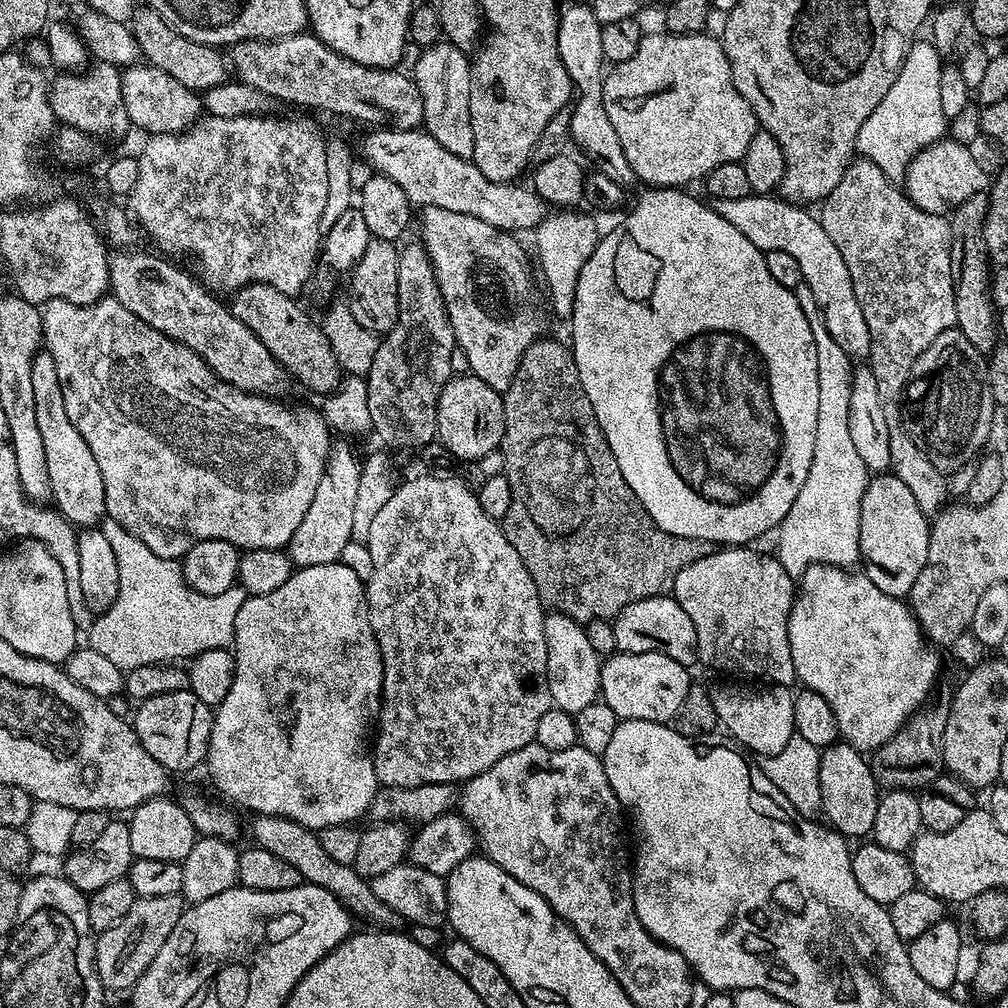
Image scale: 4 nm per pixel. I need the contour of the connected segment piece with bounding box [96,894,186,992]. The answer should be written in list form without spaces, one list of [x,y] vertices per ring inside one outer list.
[[[165,894],[161,897],[139,897],[126,913],[126,918],[110,930],[96,936],[96,969],[100,984],[105,991],[129,991],[142,974],[154,962],[154,954],[162,950],[162,942],[170,938],[170,930],[178,926],[178,918],[184,913],[186,901],[183,896]]]

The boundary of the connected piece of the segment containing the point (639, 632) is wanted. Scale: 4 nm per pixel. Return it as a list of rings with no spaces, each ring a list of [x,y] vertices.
[[[671,595],[630,602],[630,606],[626,606],[616,615],[615,620],[612,621],[612,629],[614,642],[619,651],[634,654],[657,652],[666,654],[666,658],[674,658],[674,662],[685,666],[697,663],[694,622],[690,622],[686,610],[682,610],[682,606],[678,606],[678,602],[672,599]]]

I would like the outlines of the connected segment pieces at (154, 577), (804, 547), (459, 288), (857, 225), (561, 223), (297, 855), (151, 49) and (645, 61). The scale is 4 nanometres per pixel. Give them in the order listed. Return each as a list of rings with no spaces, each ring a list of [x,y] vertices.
[[[105,518],[98,527],[106,534],[118,562],[118,598],[114,598],[114,606],[110,606],[108,612],[93,619],[92,627],[86,632],[87,647],[98,650],[98,654],[103,654],[109,662],[114,662],[114,666],[127,673],[147,664],[184,662],[206,650],[228,648],[235,641],[238,610],[242,610],[246,598],[243,588],[233,586],[230,590],[222,590],[222,594],[198,594],[198,590],[184,581],[184,569],[177,561],[154,554],[146,542],[134,538],[134,534],[118,526],[118,522]]]
[[[810,319],[810,334],[814,334],[814,346],[818,350],[818,430],[814,438],[814,458],[810,462],[810,474],[806,474],[806,482],[802,490],[798,490],[798,498],[794,498],[794,506],[790,506],[790,514],[780,523],[780,552],[778,558],[793,578],[799,577],[812,564],[834,564],[852,566],[860,560],[860,511],[862,510],[862,494],[866,490],[870,473],[862,462],[858,449],[850,438],[850,386],[854,370],[853,361],[830,338],[826,326],[819,319]]]
[[[430,206],[419,209],[418,224],[419,220],[418,239],[432,263],[459,355],[464,355],[471,375],[502,394],[522,354],[545,335],[545,305],[532,281],[533,265],[528,265],[528,256],[513,233],[489,226],[482,218]]]
[[[866,158],[853,159],[852,164],[842,174],[842,182],[823,200],[818,208],[818,219],[822,230],[830,234],[846,270],[850,270],[850,282],[854,282],[854,294],[858,294],[858,306],[862,306],[862,318],[866,318],[866,330],[870,332],[870,354],[867,363],[878,382],[878,398],[882,398],[882,414],[886,414],[886,426],[890,426],[890,469],[891,475],[902,478],[910,489],[918,510],[929,518],[935,517],[945,507],[947,485],[945,473],[939,472],[914,446],[910,434],[904,428],[902,397],[908,380],[912,376],[914,362],[946,330],[956,327],[956,307],[954,306],[954,286],[952,285],[952,226],[947,215],[935,216],[914,206],[907,195],[893,181],[882,174],[874,162]]]
[[[556,210],[544,217],[543,222],[534,229],[534,237],[536,236],[536,256],[540,259],[540,268],[538,264],[538,272],[544,275],[544,284],[548,287],[548,296],[546,292],[546,300],[558,315],[564,318],[571,317],[574,310],[574,294],[578,288],[578,274],[582,274],[582,266],[586,266],[586,258],[590,258],[590,254],[594,254],[596,243],[600,241],[602,235],[601,229],[596,229],[596,224],[588,216],[576,214],[574,210]]]
[[[256,814],[251,819],[251,843],[262,850],[270,850],[270,854],[278,854],[278,858],[290,862],[290,866],[294,866],[294,870],[298,870],[303,883],[322,886],[322,890],[330,890],[330,894],[334,894],[334,898],[338,898],[338,902],[342,906],[346,906],[349,912],[355,914],[359,919],[361,916],[368,923],[365,925],[371,926],[373,929],[396,930],[401,927],[400,916],[394,910],[390,910],[390,906],[386,906],[386,902],[382,902],[382,898],[378,898],[374,894],[371,883],[365,877],[358,875],[353,865],[334,862],[334,858],[326,855],[326,850],[322,850],[319,835],[313,829],[281,816]]]
[[[143,6],[137,7],[130,17],[133,37],[137,39],[142,57],[158,70],[166,70],[170,78],[178,78],[182,86],[191,92],[202,94],[207,88],[225,83],[230,76],[230,68],[219,47],[210,44],[190,42],[190,38],[182,38],[174,26],[170,26],[153,10]]]
[[[657,30],[653,36],[652,33],[645,34],[634,58],[626,58],[626,62],[615,65],[604,77],[604,102],[607,117],[610,118],[611,125],[618,134],[623,153],[626,154],[626,161],[630,162],[630,166],[633,167],[637,181],[645,180],[643,182],[645,185],[654,188],[678,188],[692,186],[688,184],[694,183],[695,180],[696,183],[703,181],[704,177],[710,174],[710,170],[714,170],[714,166],[722,166],[726,162],[743,161],[746,146],[750,146],[750,138],[754,138],[754,134],[758,131],[756,115],[750,102],[746,102],[746,98],[742,98],[742,94],[738,94],[732,81],[732,67],[724,53],[723,43],[717,37],[715,40],[714,37],[708,35],[673,36],[663,30]]]

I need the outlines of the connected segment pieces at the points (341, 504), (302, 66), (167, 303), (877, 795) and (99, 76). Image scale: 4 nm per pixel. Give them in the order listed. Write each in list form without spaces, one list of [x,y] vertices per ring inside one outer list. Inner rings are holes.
[[[340,438],[329,447],[328,461],[324,463],[324,472],[318,482],[318,488],[314,490],[314,498],[310,501],[310,510],[302,517],[302,522],[298,522],[298,530],[288,539],[286,551],[296,568],[306,566],[326,566],[335,564],[340,559],[342,550],[346,547],[346,542],[352,540],[351,526],[353,523],[354,498],[357,497],[357,487],[359,482],[361,465],[356,462],[356,456],[352,453],[352,448],[347,439]]]
[[[308,30],[294,34],[293,36],[287,36],[286,38],[278,38],[277,40],[247,40],[246,42],[233,44],[230,48],[230,68],[235,75],[236,72],[240,75],[237,76],[239,83],[245,84],[246,86],[254,86],[254,90],[262,90],[262,94],[266,94],[273,102],[280,103],[281,100],[284,104],[297,104],[300,108],[313,108],[316,112],[329,112],[332,116],[345,116],[348,120],[361,120],[364,124],[372,124],[368,126],[391,126],[396,130],[416,130],[424,123],[422,94],[418,94],[418,86],[411,75],[403,76],[400,70],[393,70],[391,68],[362,66],[358,62],[354,62],[350,58],[346,58],[342,54],[330,50],[330,46],[323,44],[317,36],[313,36],[311,31]]]
[[[116,250],[108,258],[110,294],[130,314],[142,318],[146,326],[166,334],[166,338],[194,350],[219,380],[238,390],[269,398],[279,397],[279,392],[287,390],[290,377],[283,366],[238,322],[231,307],[225,301],[223,304],[219,295],[205,288],[193,273],[192,277],[183,272],[176,265],[179,263],[160,254],[151,256],[148,252],[136,251],[140,250]]]
[[[837,742],[823,749],[820,754],[818,783],[821,786],[823,819],[845,838],[867,837],[874,826],[874,814],[878,814],[882,792],[865,753],[847,742]]]
[[[95,61],[91,66],[75,74],[60,74],[57,80],[53,79],[48,101],[57,121],[61,125],[77,128],[78,131],[95,138],[124,136],[130,132],[126,102],[122,102],[120,73],[119,67]]]

